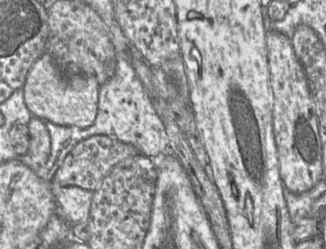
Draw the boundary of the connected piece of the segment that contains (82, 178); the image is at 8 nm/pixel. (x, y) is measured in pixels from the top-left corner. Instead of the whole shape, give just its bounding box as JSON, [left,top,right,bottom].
[51,135,140,192]

